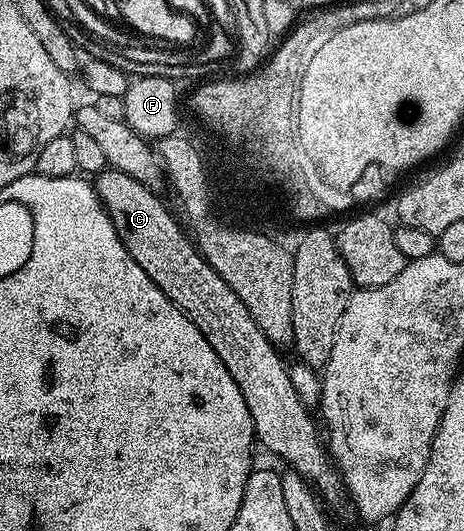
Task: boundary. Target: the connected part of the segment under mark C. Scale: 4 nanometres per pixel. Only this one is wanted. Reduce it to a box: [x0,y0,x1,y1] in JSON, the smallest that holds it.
[93,170,344,505]

